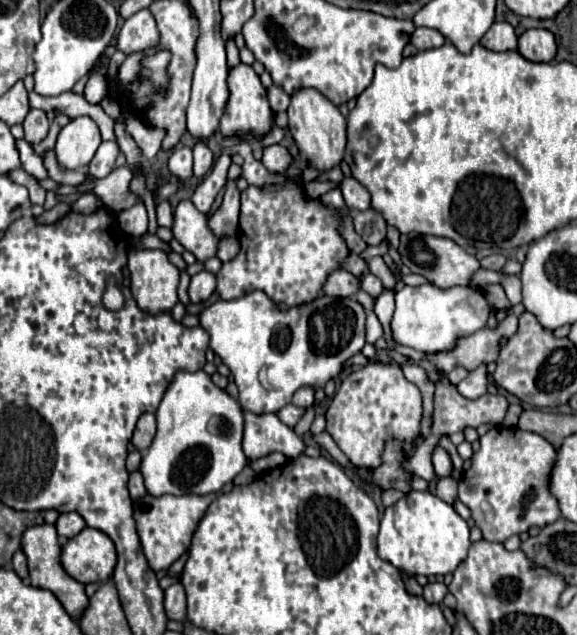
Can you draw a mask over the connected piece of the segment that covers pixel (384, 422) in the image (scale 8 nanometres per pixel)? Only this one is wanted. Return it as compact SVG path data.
M368 362L364 368L346 376L326 410L326 432L334 438L338 448L350 458L352 464L374 470L384 460L384 446L398 440L402 452L414 450L422 422L422 392L416 384L408 382L398 366Z

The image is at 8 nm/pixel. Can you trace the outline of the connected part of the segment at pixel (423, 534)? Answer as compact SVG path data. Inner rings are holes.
M412 490L384 510L378 534L378 556L410 576L446 576L466 558L470 548L468 536L468 522L452 508L452 504L428 490Z

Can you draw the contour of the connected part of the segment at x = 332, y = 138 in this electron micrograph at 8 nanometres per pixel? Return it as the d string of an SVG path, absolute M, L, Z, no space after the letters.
M296 90L288 106L288 128L298 144L300 156L310 160L314 168L330 170L338 166L346 146L346 118L340 114L338 106L324 98L324 94L318 90Z

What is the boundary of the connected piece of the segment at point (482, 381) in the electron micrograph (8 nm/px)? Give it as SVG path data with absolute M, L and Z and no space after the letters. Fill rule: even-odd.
M480 366L476 370L472 370L460 384L458 384L458 392L464 396L464 398L470 398L470 400L476 400L480 396L484 396L488 390L488 372L486 372L486 366Z

